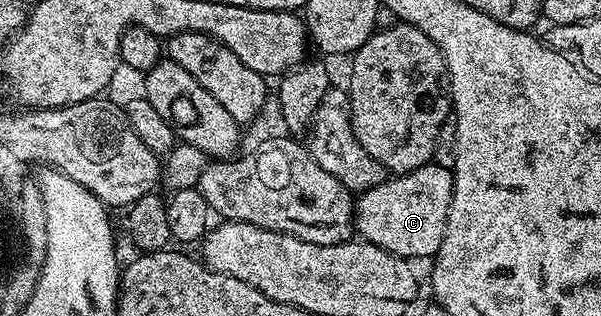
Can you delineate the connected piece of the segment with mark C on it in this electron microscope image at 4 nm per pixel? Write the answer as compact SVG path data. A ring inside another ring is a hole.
M430 162L410 172L394 175L356 197L356 235L364 243L379 246L398 258L432 258L437 255L445 237L452 197L452 171L438 164Z

